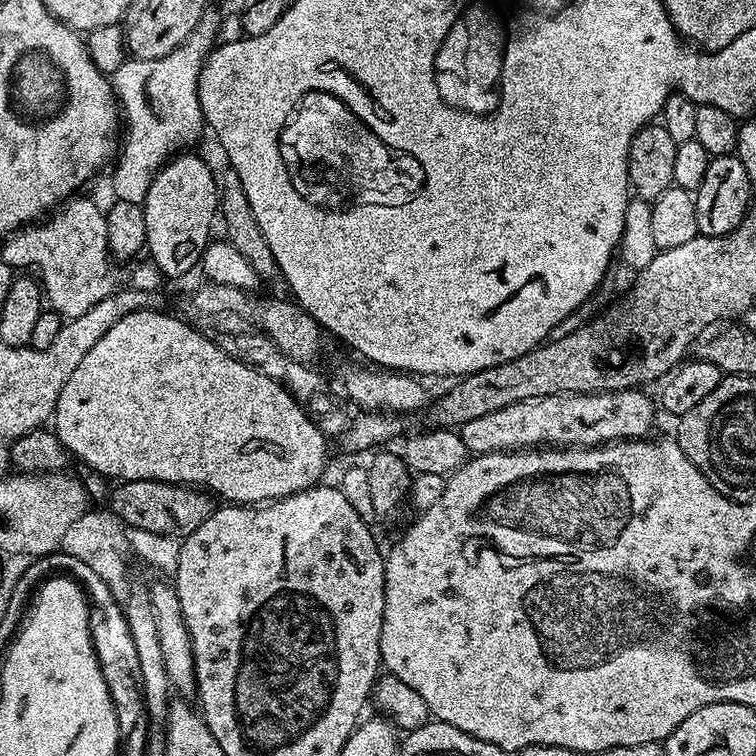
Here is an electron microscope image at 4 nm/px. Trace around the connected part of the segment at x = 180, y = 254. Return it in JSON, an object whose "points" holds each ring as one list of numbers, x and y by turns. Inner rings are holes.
{"points":[[179,154,160,169,142,205,146,224,146,252,151,263,165,278,184,276,204,259,212,236,212,223,218,220,220,194,218,176,200,156]]}

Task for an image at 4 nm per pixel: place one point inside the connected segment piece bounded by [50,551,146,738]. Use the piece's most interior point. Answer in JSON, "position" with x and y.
{"position":[114,645]}

